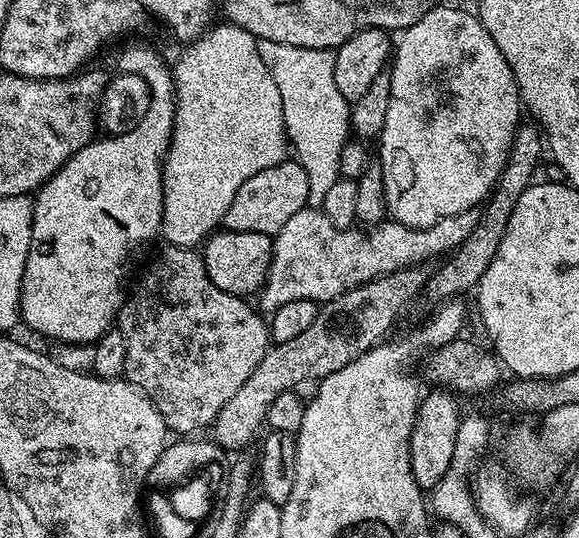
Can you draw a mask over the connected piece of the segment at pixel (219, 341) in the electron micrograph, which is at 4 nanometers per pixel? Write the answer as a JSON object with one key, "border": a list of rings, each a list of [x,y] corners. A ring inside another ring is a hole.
{"border":[[[163,247],[163,250],[156,255],[155,262],[144,271],[143,278],[136,285],[134,282],[133,288],[128,292],[127,300],[119,309],[117,327],[125,339],[123,377],[132,385],[136,385],[154,403],[168,430],[175,432],[176,429],[179,432],[176,434],[179,435],[191,435],[196,431],[206,430],[221,411],[221,407],[225,407],[225,403],[229,403],[229,399],[233,399],[233,395],[237,395],[237,389],[241,387],[241,383],[245,383],[245,379],[249,379],[249,375],[253,375],[253,367],[257,367],[257,363],[261,363],[261,359],[267,354],[269,348],[269,325],[264,314],[250,300],[233,295],[229,291],[221,291],[221,287],[217,287],[217,283],[213,283],[213,279],[209,279],[209,271],[205,271],[202,256],[195,249]]]}

